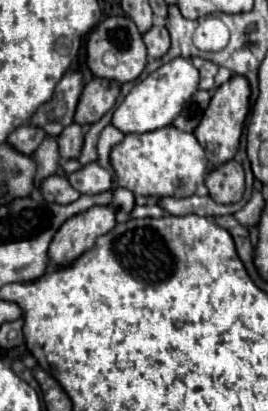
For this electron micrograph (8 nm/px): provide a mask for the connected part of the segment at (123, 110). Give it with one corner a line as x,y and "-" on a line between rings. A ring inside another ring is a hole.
176,58
164,66
160,66
156,72
152,72
148,78
140,80
130,94
124,98
124,102
114,110
112,126
116,126
122,134
144,134
152,132
164,126
170,126
172,120
182,110
184,102
194,96
198,90
198,70
190,64
186,58

